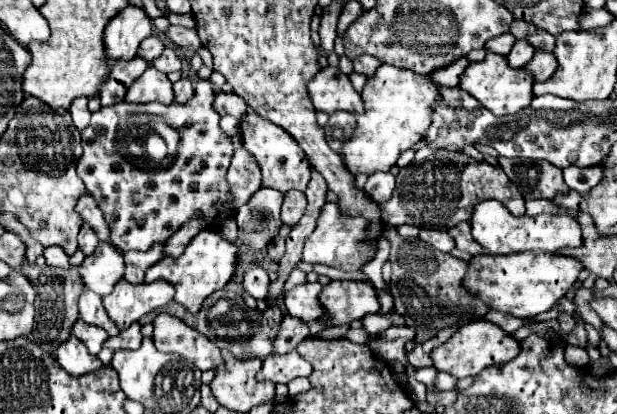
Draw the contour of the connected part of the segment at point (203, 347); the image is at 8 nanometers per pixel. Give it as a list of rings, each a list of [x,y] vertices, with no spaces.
[[[160,313],[154,321],[154,345],[158,351],[176,353],[192,361],[200,371],[220,367],[222,355],[216,343],[212,343],[206,335],[188,327],[182,319],[172,317],[168,313]]]

